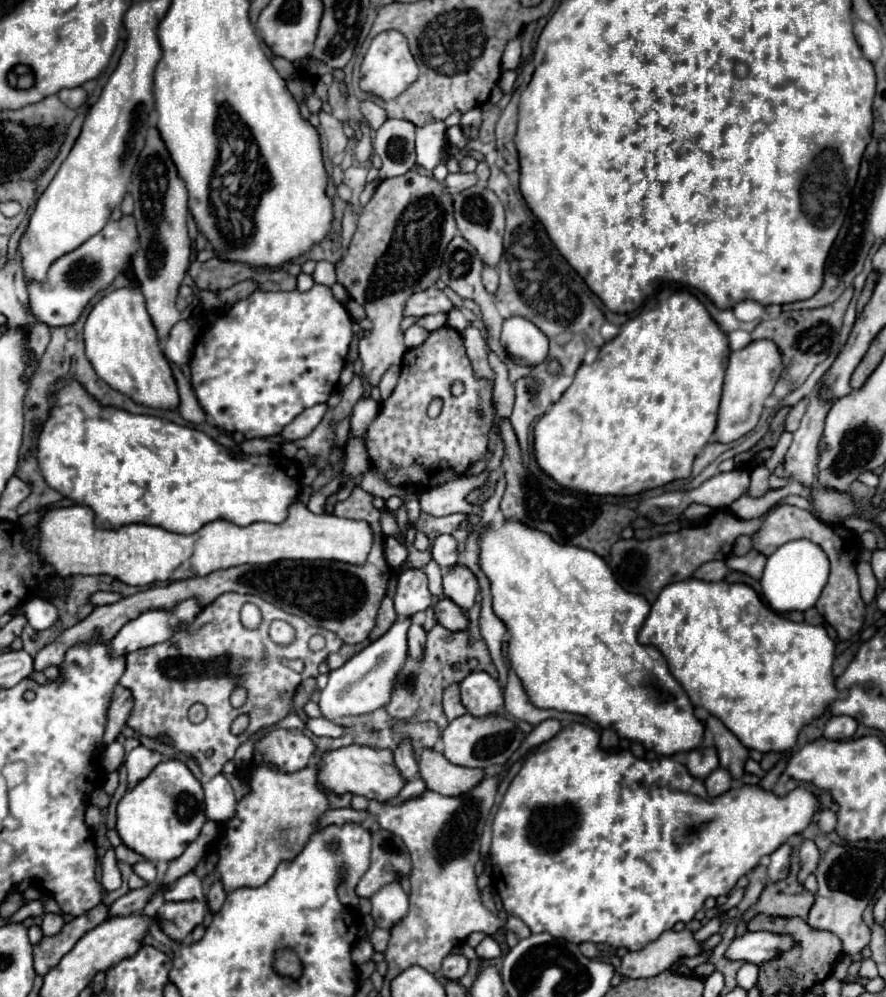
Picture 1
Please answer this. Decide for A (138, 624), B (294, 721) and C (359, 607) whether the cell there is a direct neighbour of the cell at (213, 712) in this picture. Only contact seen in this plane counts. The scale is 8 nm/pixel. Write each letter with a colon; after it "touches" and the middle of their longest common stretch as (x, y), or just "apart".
A: touches (167, 639)
B: touches (282, 718)
C: touches (280, 609)

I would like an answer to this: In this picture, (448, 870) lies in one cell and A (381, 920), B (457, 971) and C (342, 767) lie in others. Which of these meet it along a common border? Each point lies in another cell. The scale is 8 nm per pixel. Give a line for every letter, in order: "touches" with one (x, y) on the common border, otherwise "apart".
A: touches (405, 915)
B: touches (442, 962)
C: touches (377, 801)

